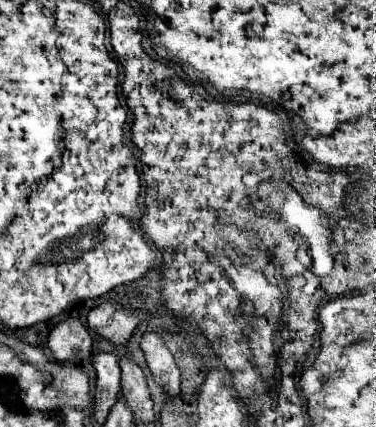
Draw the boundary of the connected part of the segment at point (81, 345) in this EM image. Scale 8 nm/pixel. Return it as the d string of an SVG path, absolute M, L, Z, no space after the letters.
M67 318L53 326L47 346L59 362L81 362L91 354L91 334L79 318Z

